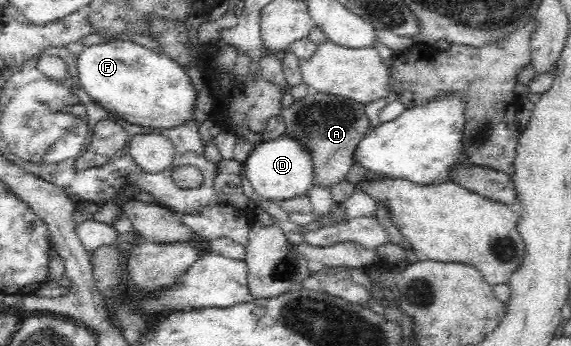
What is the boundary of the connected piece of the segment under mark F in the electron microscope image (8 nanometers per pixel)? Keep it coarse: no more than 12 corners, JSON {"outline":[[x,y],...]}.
{"outline":[[120,38],[76,57],[86,94],[129,124],[173,128],[196,90],[173,59]]}

